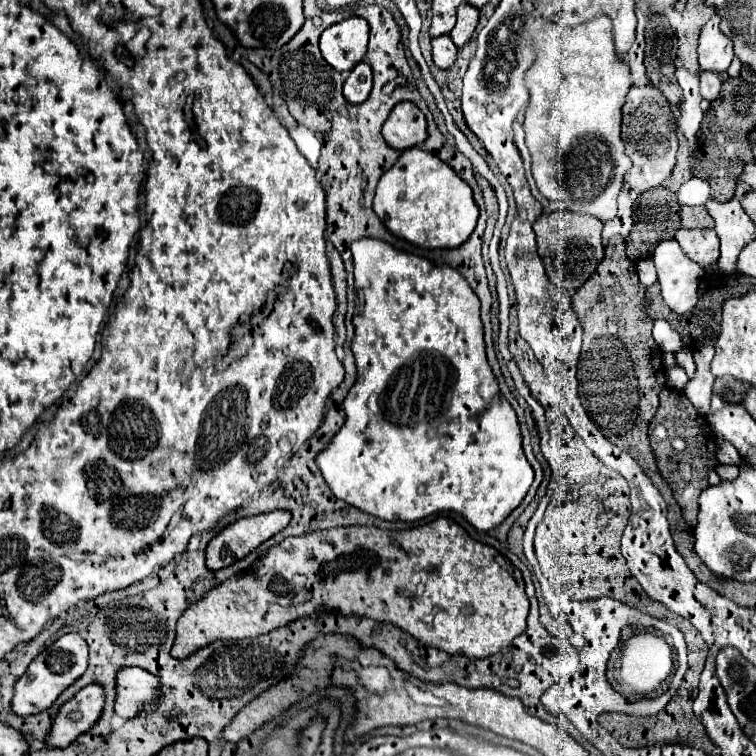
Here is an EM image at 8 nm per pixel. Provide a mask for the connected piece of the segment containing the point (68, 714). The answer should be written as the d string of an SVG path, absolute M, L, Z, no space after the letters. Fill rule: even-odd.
M98 684L82 688L74 698L64 702L46 734L46 746L66 748L68 742L88 732L98 720L104 706L104 690Z

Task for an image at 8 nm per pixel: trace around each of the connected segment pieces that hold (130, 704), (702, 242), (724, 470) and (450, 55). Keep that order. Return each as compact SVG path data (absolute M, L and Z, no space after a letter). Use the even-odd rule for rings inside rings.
M126 666L124 670L118 670L114 712L120 718L134 718L144 702L152 702L152 698L158 696L158 686L158 678L142 668Z
M680 228L674 240L680 244L680 248L688 254L692 262L696 262L702 270L712 272L712 264L720 256L720 238L714 228L704 228L704 230Z
M732 464L732 466L718 466L718 468L716 468L716 472L720 474L720 478L722 478L722 480L732 482L732 480L736 480L736 478L738 478L740 466L738 466L738 464Z
M450 36L432 38L432 58L438 68L444 68L444 70L450 68L456 60L456 52L458 52L458 48L454 46Z

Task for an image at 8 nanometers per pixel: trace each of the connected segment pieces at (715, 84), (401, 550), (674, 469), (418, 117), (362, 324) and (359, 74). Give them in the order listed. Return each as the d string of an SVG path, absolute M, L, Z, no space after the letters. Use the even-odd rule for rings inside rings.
M700 72L700 94L706 100L716 100L722 86L722 78L716 72Z
M436 518L430 524L410 530L380 530L374 526L330 528L282 540L272 546L266 556L258 558L248 572L232 576L214 586L208 594L202 594L188 610L184 610L180 622L176 622L172 656L186 658L214 640L238 640L268 634L296 618L328 610L328 600L332 600L334 606L344 604L344 614L394 622L426 644L450 654L472 658L486 658L510 646L512 640L526 630L528 616L528 596L524 592L522 574L502 560L498 550L472 540L452 518ZM304 576L306 582L298 582L298 578ZM418 584L424 586L420 596L416 594Z
M664 388L660 392L660 406L658 406L654 418L650 420L650 446L652 446L652 450L656 454L658 470L660 470L662 478L668 482L668 486L674 492L676 502L682 508L684 520L690 526L696 526L698 496L700 496L700 492L704 488L708 488L708 472L718 466L718 460L716 460L716 436L714 436L714 430L712 430L710 422L706 420L706 416L702 416L692 406L692 402L688 402L688 398L684 398L684 392ZM658 424L666 426L666 430L668 430L668 436L664 440L658 440L654 436L654 426L658 426ZM676 436L684 436L686 438L686 444L688 446L686 446L684 452L676 452L672 448L670 442Z
M400 102L392 108L382 126L382 136L394 150L406 150L426 140L426 118L412 102Z
M362 238L352 244L352 256L354 256L354 278L356 278L356 312L354 312L354 340L352 340L352 352L356 358L358 376L354 386L350 388L348 396L344 398L344 426L332 436L332 442L324 446L320 454L316 454L316 466L320 468L326 484L330 486L332 494L362 512L368 512L372 516L378 516L382 520L404 520L404 522L416 522L422 520L434 512L454 510L462 514L478 532L492 530L500 522L504 522L514 508L524 500L532 480L534 472L528 464L524 452L522 452L522 436L520 426L516 420L516 414L512 406L502 400L498 382L488 366L486 352L484 352L484 332L480 322L480 300L468 286L468 282L460 276L460 272L452 270L452 266L444 264L438 266L430 262L428 258L408 254L402 250L396 250L394 246L374 240L374 238Z
M358 62L344 82L344 98L350 104L362 104L372 90L372 68L366 62Z

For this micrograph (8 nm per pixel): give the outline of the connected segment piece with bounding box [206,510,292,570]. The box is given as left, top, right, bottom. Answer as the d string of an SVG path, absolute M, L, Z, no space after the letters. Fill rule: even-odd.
M272 510L268 514L248 516L228 524L222 532L216 534L216 538L210 540L206 548L206 566L210 570L220 570L234 564L258 548L264 540L286 528L290 520L292 514L288 514L288 510Z

